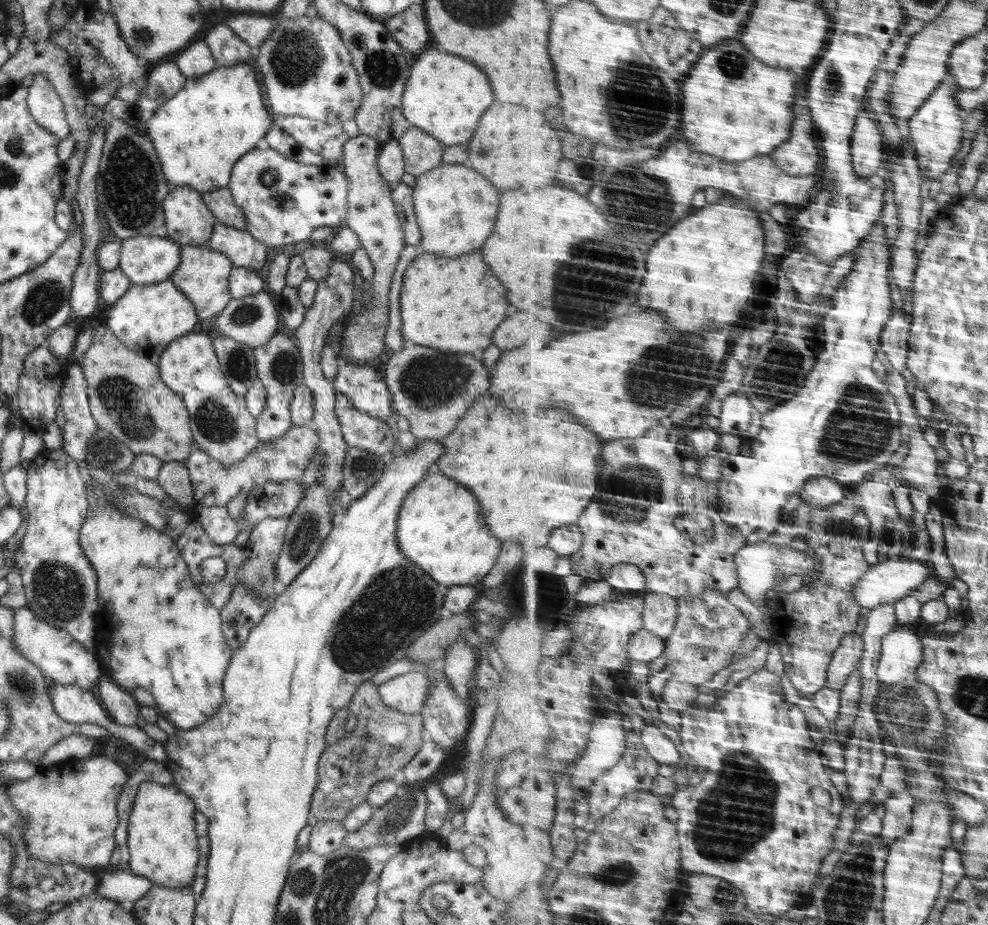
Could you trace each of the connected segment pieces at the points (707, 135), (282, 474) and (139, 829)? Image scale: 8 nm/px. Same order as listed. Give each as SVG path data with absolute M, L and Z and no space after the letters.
M728 40L697 62L687 78L682 81L685 96L683 110L684 136L690 140L692 148L698 152L712 154L728 163L740 163L758 155L773 153L784 144L793 133L793 126L797 117L795 113L796 84L798 76L794 70L788 68L774 68L768 66L744 46L743 42Z
M292 425L280 441L274 443L259 443L257 450L248 454L243 460L223 466L215 458L193 442L191 453L185 462L193 486L193 499L195 505L202 504L207 507L225 507L234 496L241 492L250 492L262 482L282 482L283 480L299 480L304 474L307 464L311 461L318 446L317 432L312 426Z
M143 782L133 804L127 828L128 870L158 886L178 888L193 883L199 857L193 800L174 784L164 787L156 782Z

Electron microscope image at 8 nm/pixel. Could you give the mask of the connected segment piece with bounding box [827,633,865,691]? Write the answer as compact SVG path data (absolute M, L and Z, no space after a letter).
M851 633L844 640L843 646L836 652L835 660L828 671L827 686L842 690L865 656L865 641L861 634Z

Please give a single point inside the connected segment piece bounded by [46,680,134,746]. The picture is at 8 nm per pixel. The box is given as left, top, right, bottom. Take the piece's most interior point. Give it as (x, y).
(72, 704)

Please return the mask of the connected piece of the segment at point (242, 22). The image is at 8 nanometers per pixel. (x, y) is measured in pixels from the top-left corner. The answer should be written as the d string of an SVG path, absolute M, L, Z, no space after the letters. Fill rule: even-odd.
M232 16L228 18L228 25L248 46L260 46L271 34L274 22L256 16Z

